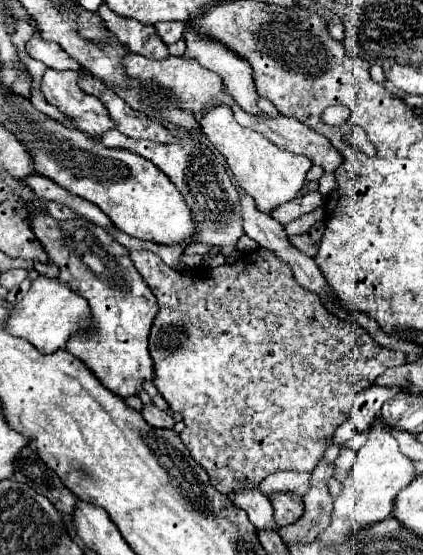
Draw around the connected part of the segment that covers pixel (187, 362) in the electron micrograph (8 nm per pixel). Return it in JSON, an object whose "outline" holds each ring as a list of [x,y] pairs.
{"outline":[[[257,248],[255,252],[241,254],[237,258],[237,262],[225,264],[219,268],[199,266],[199,268],[189,268],[189,270],[175,270],[175,268],[169,268],[159,256],[155,256],[149,250],[131,252],[131,260],[159,302],[159,312],[153,320],[153,328],[151,328],[151,336],[149,336],[149,352],[155,362],[155,382],[153,384],[163,394],[169,408],[173,412],[183,414],[183,422],[187,424],[187,428],[179,436],[181,436],[183,444],[187,446],[187,450],[191,452],[193,460],[199,462],[207,470],[211,484],[223,494],[231,494],[241,486],[257,486],[267,474],[277,472],[277,470],[311,472],[317,466],[317,462],[323,458],[333,432],[349,418],[349,414],[353,410],[353,398],[363,388],[371,386],[375,382],[375,378],[381,372],[385,372],[387,368],[405,364],[403,352],[387,350],[387,348],[379,346],[369,336],[369,332],[365,328],[357,326],[355,322],[339,320],[335,314],[331,314],[321,304],[317,294],[311,294],[311,292],[299,288],[299,284],[293,278],[291,268],[287,268],[287,264],[283,264],[273,252],[267,252],[265,248]]]}

